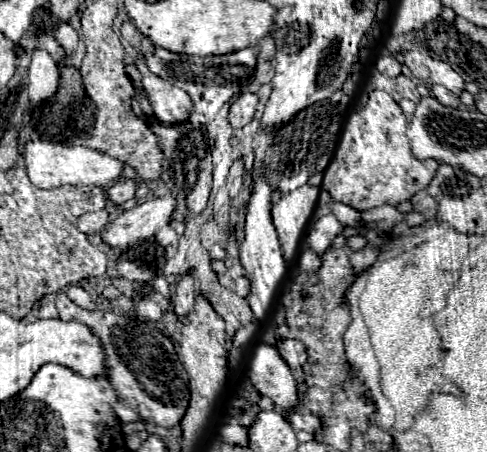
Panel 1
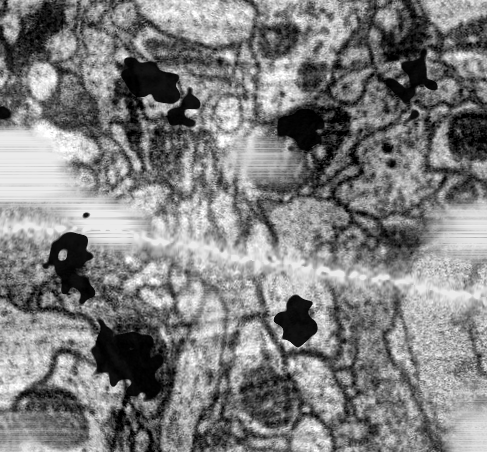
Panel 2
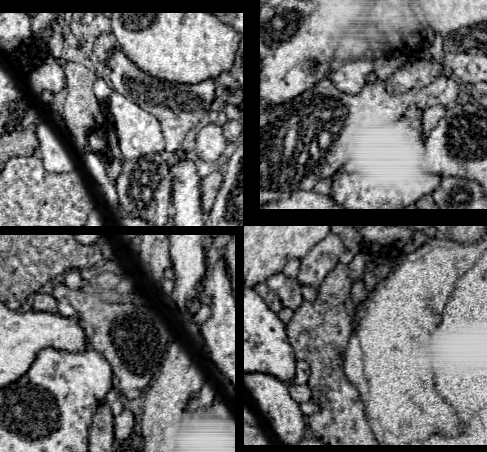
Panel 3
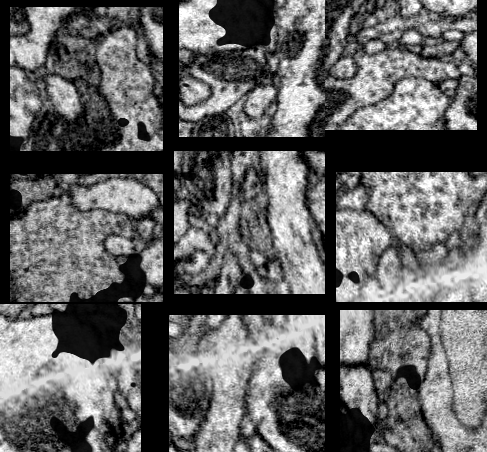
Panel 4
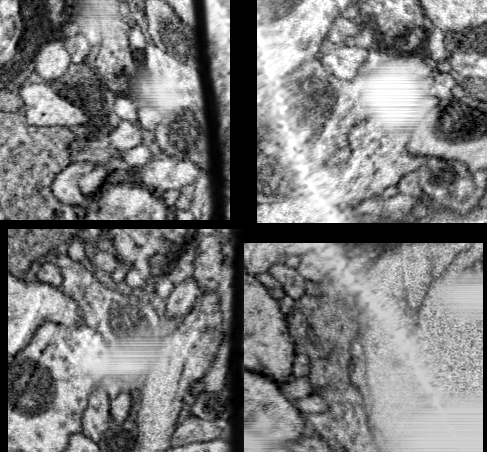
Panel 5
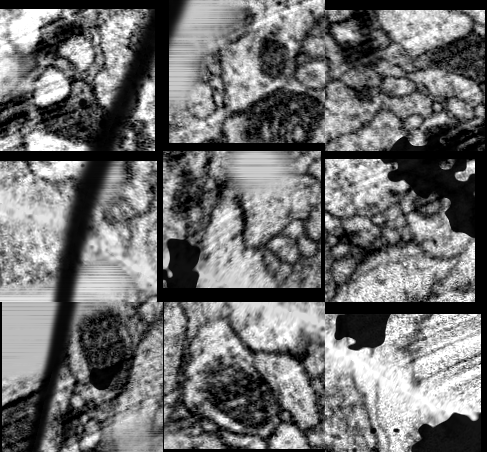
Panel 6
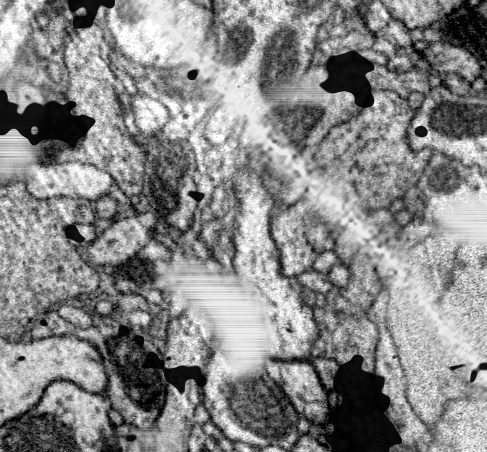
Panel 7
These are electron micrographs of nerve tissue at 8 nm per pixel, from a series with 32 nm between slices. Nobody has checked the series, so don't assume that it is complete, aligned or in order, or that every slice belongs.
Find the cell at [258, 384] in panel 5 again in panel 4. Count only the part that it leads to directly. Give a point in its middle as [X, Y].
[355, 386]

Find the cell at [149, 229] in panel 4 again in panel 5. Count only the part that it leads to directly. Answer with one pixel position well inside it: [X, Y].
[128, 137]

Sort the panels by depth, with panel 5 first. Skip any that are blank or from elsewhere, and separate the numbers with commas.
5, 3, 2, 6, 1, 7, 4

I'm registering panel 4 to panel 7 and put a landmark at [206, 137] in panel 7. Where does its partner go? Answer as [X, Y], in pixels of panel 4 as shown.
[244, 112]

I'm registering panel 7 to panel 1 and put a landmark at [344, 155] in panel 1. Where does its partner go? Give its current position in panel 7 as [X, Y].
[339, 163]

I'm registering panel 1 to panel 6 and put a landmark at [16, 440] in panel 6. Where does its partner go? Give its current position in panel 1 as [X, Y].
[7, 438]

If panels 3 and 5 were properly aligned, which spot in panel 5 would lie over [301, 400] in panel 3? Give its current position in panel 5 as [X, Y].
[297, 396]

